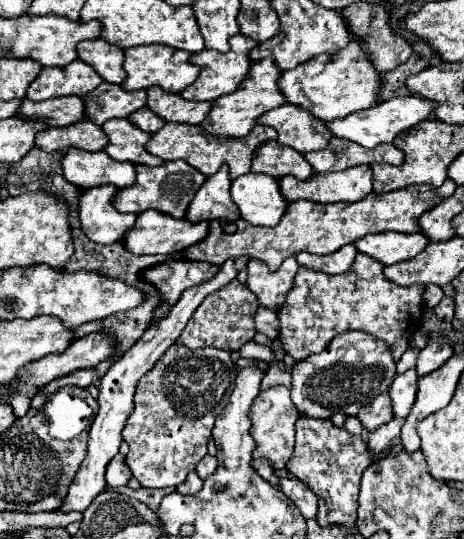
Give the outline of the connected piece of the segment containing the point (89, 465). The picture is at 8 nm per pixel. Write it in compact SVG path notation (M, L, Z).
M248 257L228 259L228 261L220 267L220 271L218 271L218 275L216 275L214 279L210 279L210 281L206 281L206 283L202 283L202 285L196 285L196 287L184 291L182 297L180 297L180 301L172 307L170 315L164 317L162 321L156 321L152 327L148 327L148 331L144 331L144 335L134 343L134 347L130 347L130 349L110 367L110 371L102 377L100 395L98 395L98 405L100 405L100 409L98 409L98 415L96 415L96 419L94 419L94 423L92 423L92 427L90 427L88 455L86 455L86 459L82 461L82 465L80 465L76 477L72 479L70 489L68 489L68 495L66 495L64 505L62 505L60 511L64 511L64 513L68 513L68 511L80 511L80 513L82 513L82 511L94 501L94 497L96 497L98 493L104 491L104 487L106 487L104 471L106 471L106 465L112 461L112 457L118 453L118 447L120 447L120 443L122 443L122 429L124 429L128 417L130 417L132 411L134 411L134 391L136 391L138 381L156 365L156 361L166 353L166 349L168 349L170 345L174 345L174 341L180 337L182 329L186 327L188 319L192 317L192 313L196 311L196 307L202 303L202 299L204 299L206 295L218 291L220 287L228 285L228 283L238 275L238 271L240 271L242 267L246 267L248 261L250 261Z

